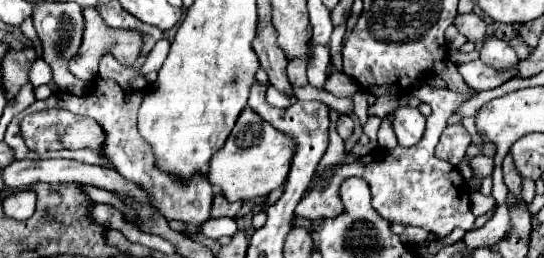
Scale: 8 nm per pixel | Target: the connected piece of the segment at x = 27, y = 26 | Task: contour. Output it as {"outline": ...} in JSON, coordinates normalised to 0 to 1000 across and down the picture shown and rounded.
{"outline":[[[59,62],[48,70],[44,85],[37,97],[37,112],[40,128],[53,151],[57,151],[63,167],[63,186],[68,194],[68,217],[77,225],[79,186],[72,143],[68,140],[68,124],[64,116]]]}

